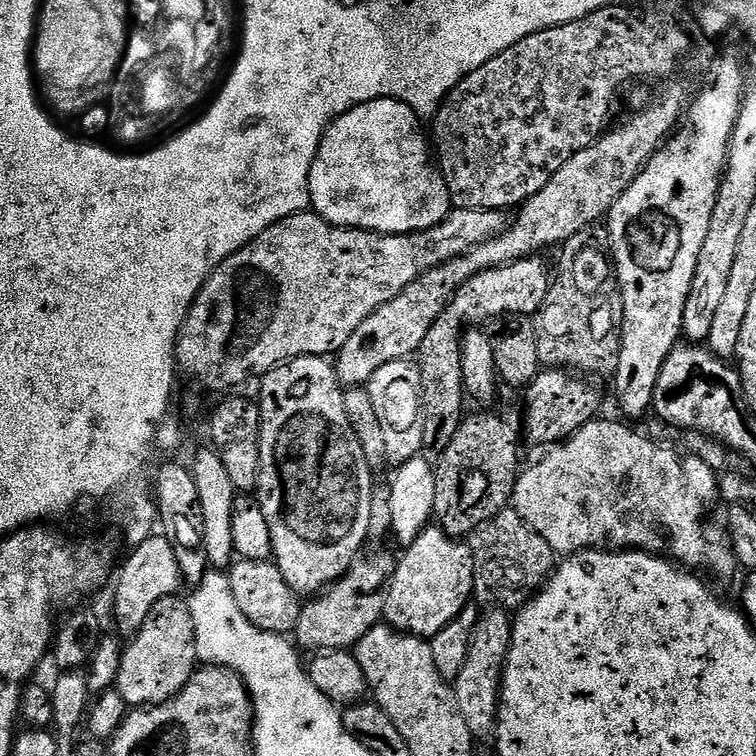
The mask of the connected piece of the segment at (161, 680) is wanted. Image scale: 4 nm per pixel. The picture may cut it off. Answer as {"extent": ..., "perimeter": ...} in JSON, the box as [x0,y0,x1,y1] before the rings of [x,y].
{"extent":[114,595,197,706],"perimeter":[[[173,595],[157,602],[141,628],[127,641],[126,647],[121,651],[120,669],[114,691],[129,706],[155,706],[168,703],[188,685],[192,673],[197,671],[196,627],[192,625],[187,603],[183,599],[181,601],[178,599]]]}

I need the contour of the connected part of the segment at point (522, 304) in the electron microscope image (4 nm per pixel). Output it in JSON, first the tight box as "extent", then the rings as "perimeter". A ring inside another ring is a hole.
{"extent":[418,254,550,454],"perimeter":[[[537,254],[534,256],[527,256],[525,260],[515,260],[513,264],[504,264],[500,268],[491,268],[486,270],[482,274],[478,274],[474,278],[470,278],[470,282],[466,282],[462,287],[456,291],[454,298],[448,304],[447,310],[442,313],[434,322],[434,326],[430,326],[430,330],[426,334],[426,338],[422,342],[420,351],[418,353],[418,359],[420,359],[420,364],[418,363],[418,371],[420,374],[420,391],[424,398],[424,447],[425,449],[431,450],[433,448],[436,454],[443,454],[445,450],[450,446],[450,442],[456,437],[456,432],[460,428],[460,421],[462,419],[462,413],[460,411],[464,408],[464,400],[466,401],[466,393],[464,390],[464,371],[460,365],[460,354],[462,351],[462,337],[469,326],[480,326],[483,320],[492,319],[492,322],[499,321],[501,318],[507,317],[509,314],[523,314],[529,318],[535,317],[536,311],[542,307],[545,298],[548,296],[548,286],[550,283],[550,264],[544,261],[545,257],[543,255]]]}

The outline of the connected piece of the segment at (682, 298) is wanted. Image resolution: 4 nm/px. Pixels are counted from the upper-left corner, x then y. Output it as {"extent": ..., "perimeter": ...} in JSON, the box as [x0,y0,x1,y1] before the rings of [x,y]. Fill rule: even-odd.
{"extent":[606,52,746,416],"perimeter":[[[732,52],[716,57],[708,68],[704,86],[691,108],[689,105],[679,129],[651,156],[638,178],[608,211],[606,225],[608,240],[612,243],[610,259],[616,282],[620,286],[622,309],[620,353],[614,373],[616,404],[628,416],[640,416],[652,408],[658,374],[672,349],[681,343],[682,314],[690,294],[690,282],[694,282],[698,254],[702,254],[702,242],[706,242],[706,234],[710,234],[710,218],[714,214],[717,192],[727,167],[729,138],[739,118],[745,86],[746,79],[739,58]]]}

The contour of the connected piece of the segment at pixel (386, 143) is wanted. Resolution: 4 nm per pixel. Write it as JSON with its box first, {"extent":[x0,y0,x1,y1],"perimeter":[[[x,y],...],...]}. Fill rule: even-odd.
{"extent":[308,100,454,236],"perimeter":[[[375,100],[366,102],[362,106],[354,106],[346,114],[337,116],[333,124],[329,124],[324,132],[322,142],[318,146],[318,154],[312,163],[310,178],[308,179],[308,200],[310,201],[311,211],[317,216],[321,216],[327,224],[333,224],[336,228],[357,228],[363,232],[377,232],[380,236],[409,236],[411,232],[421,232],[430,226],[440,224],[448,217],[449,212],[453,211],[454,205],[452,195],[434,163],[433,153],[430,151],[430,140],[420,129],[422,124],[421,117],[417,116],[416,111],[410,106],[406,106],[400,100]]]}

